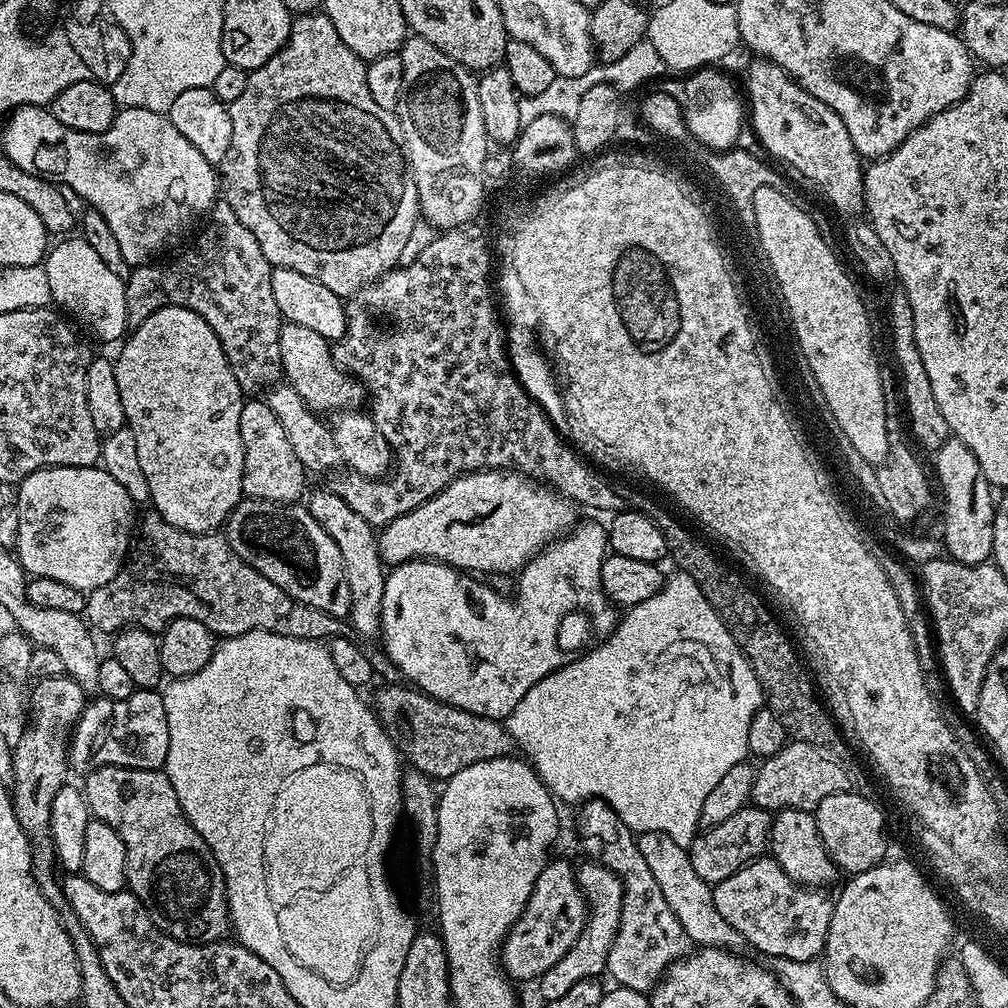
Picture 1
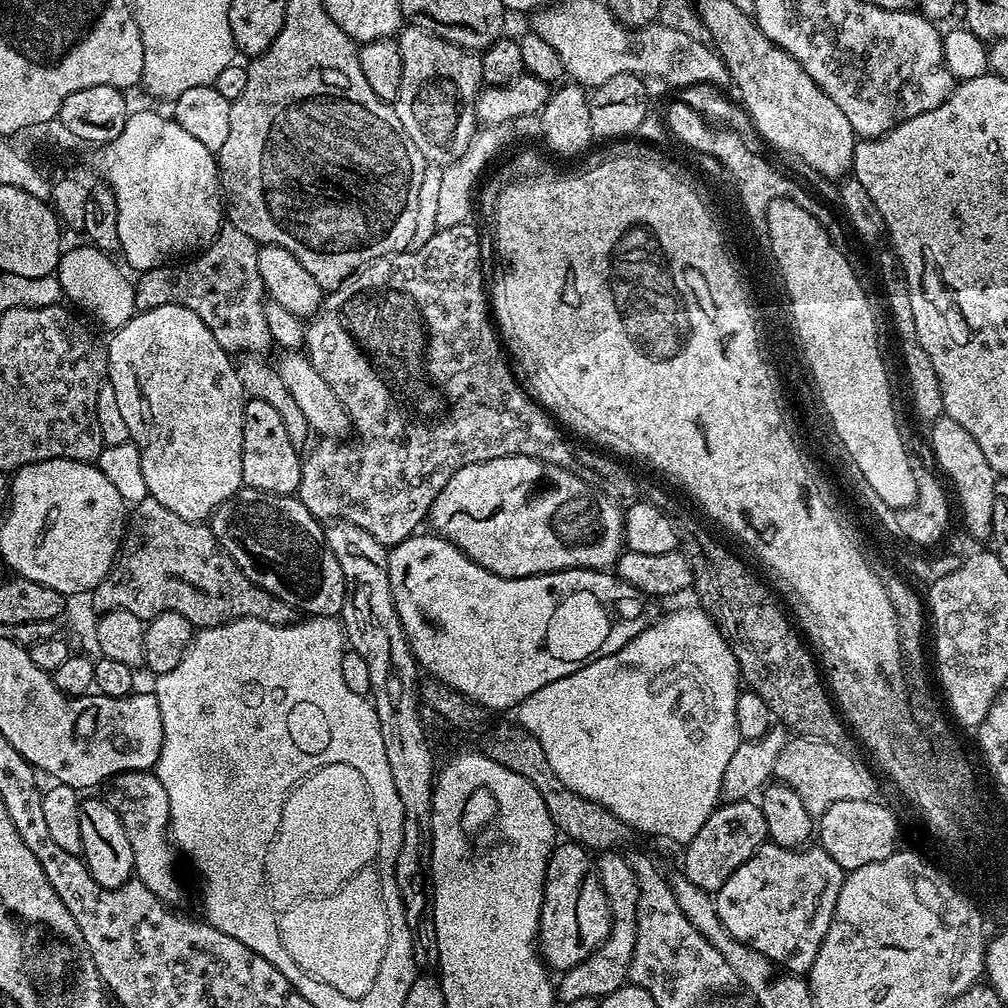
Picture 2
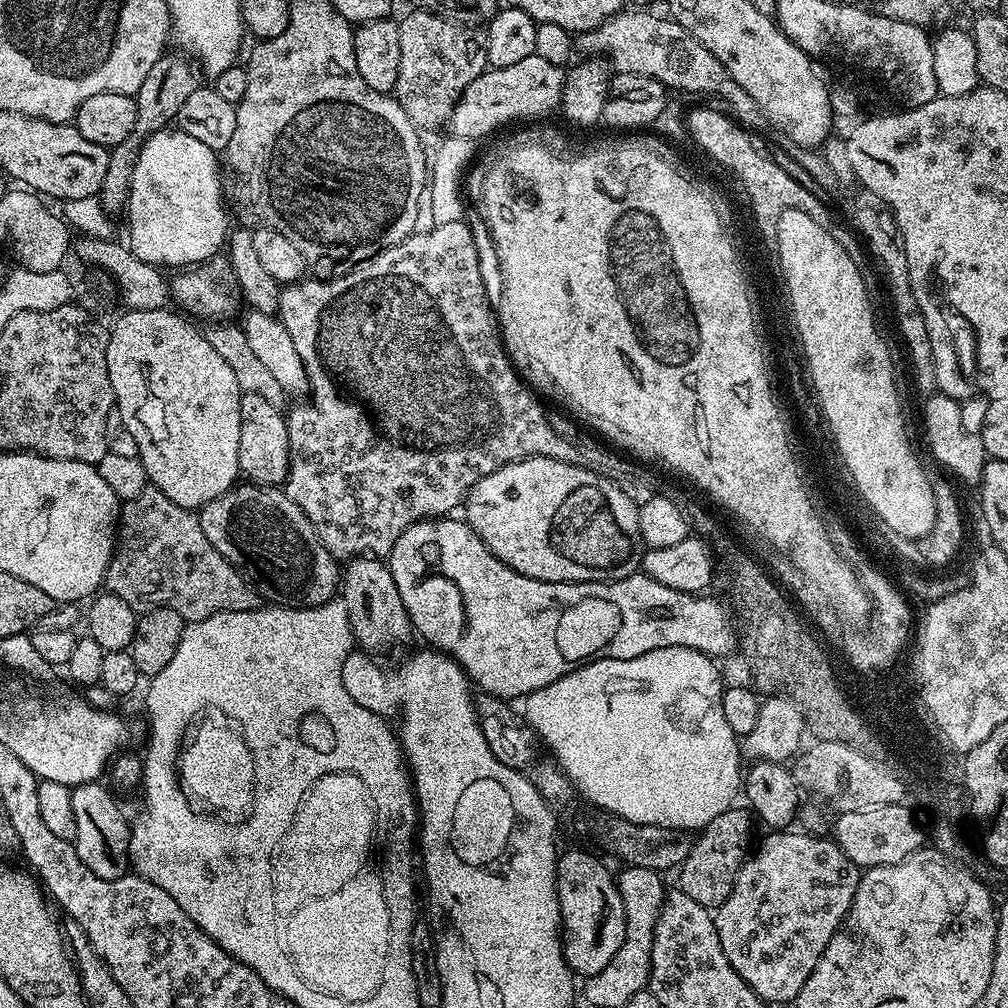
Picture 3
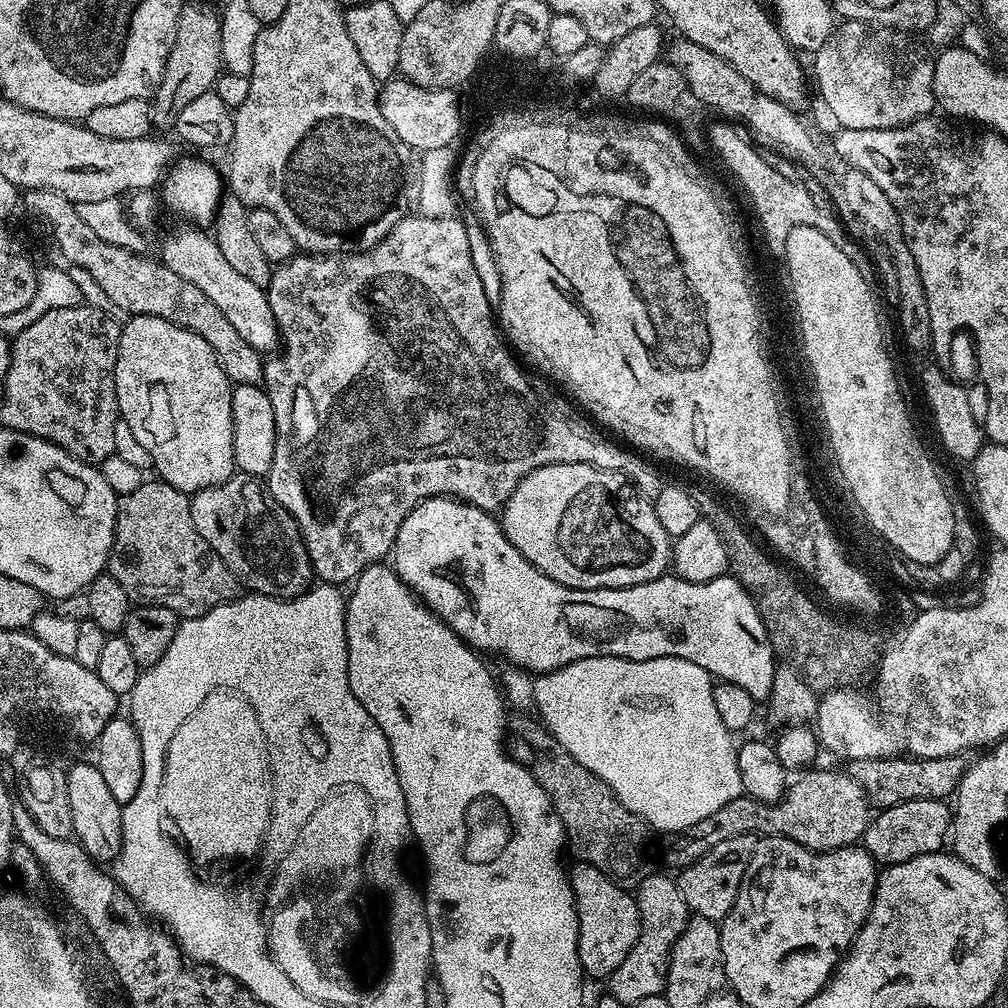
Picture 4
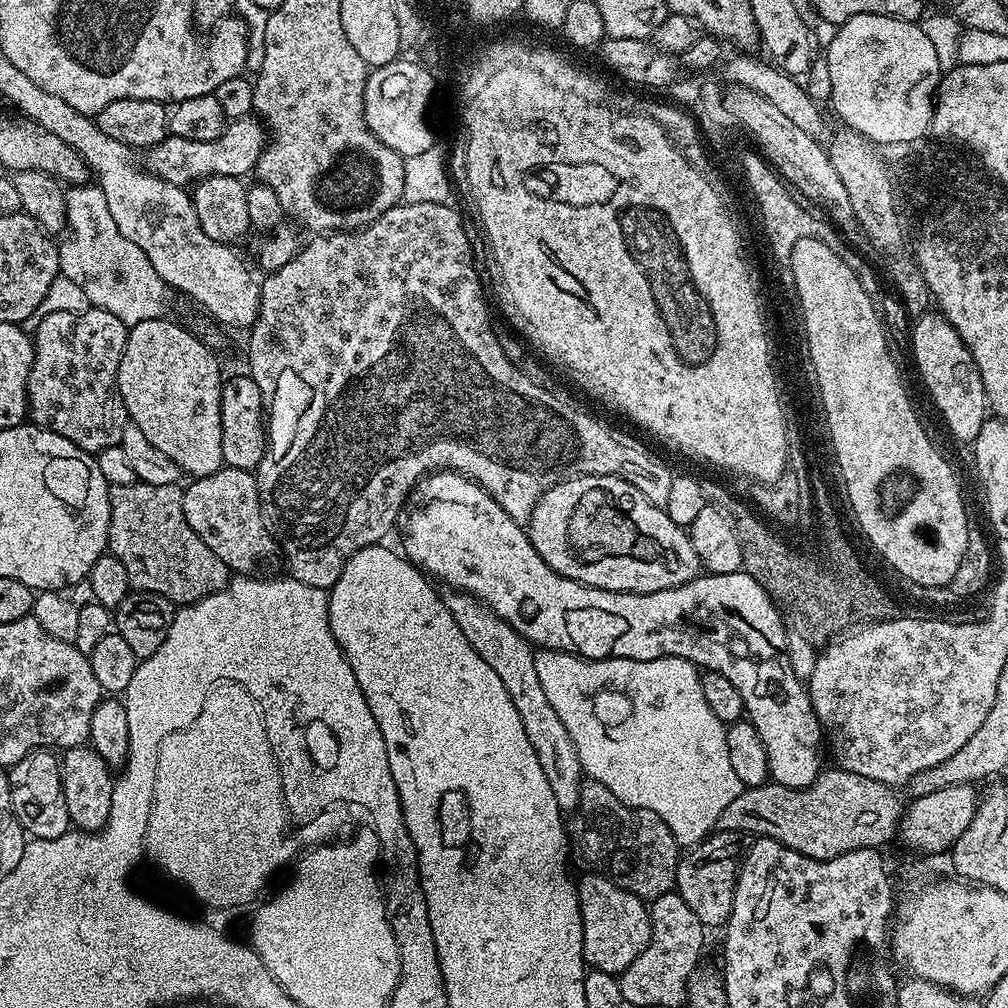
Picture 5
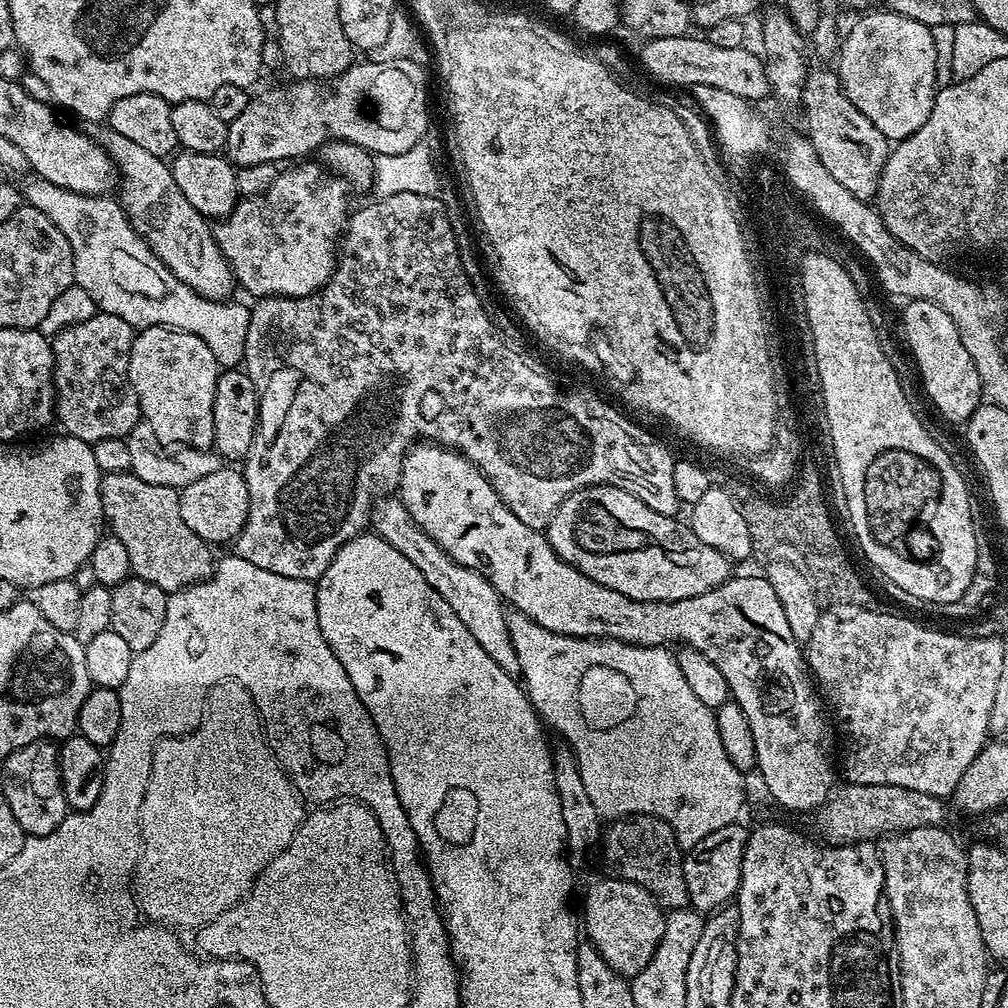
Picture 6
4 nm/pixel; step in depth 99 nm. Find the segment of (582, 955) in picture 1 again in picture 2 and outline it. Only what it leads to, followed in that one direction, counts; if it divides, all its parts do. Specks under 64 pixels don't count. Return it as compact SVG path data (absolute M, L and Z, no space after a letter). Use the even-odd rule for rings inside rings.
M619 851L602 852L595 857L596 870L606 890L606 898L612 911L612 929L602 942L602 946L594 954L586 958L586 962L578 962L570 971L563 973L558 980L558 1000L567 1006L570 1002L578 1002L578 998L596 1000L614 994L614 990L629 983L628 971L634 954L634 942L638 930L638 878L628 865L627 855Z

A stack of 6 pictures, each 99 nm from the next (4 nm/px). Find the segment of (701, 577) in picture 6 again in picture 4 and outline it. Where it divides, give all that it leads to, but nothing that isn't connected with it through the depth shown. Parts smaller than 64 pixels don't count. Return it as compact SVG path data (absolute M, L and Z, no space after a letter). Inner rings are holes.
M551 464L522 478L498 516L504 537L546 578L571 588L625 588L665 575L674 560L673 537L662 530L653 501L636 491L627 476L589 464Z

